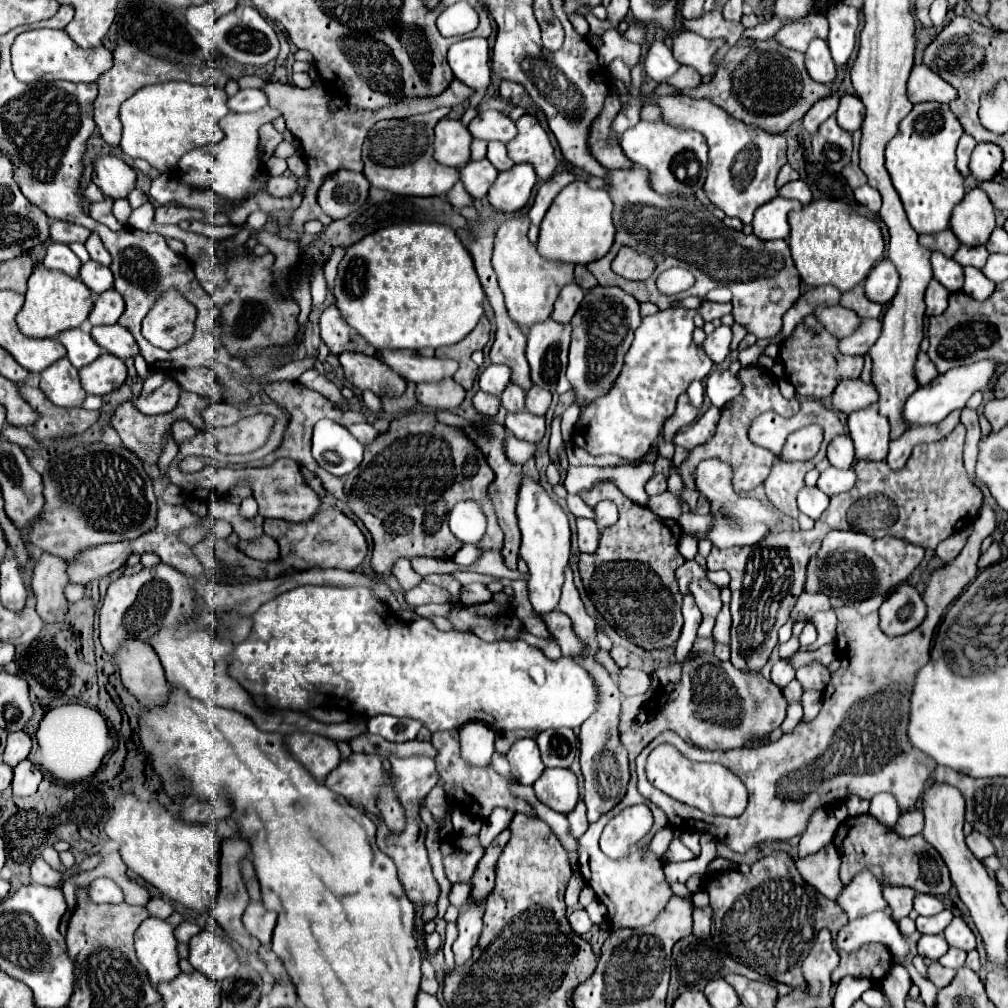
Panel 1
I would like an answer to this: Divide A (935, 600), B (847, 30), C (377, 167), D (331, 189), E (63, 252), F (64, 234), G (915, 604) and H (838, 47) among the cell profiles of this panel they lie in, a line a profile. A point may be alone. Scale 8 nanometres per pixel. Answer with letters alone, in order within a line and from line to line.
A
B H
C
D
E
F
G

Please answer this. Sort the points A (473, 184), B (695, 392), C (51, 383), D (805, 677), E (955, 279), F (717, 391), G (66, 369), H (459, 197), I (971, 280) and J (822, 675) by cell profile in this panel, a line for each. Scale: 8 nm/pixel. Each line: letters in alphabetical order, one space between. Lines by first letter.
A
B
C G
D J
E
F
H
I

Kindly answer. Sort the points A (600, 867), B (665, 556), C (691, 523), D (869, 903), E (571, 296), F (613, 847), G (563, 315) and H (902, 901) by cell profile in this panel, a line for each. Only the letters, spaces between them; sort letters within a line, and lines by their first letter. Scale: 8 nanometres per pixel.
A
B
C
D
E G
F
H

